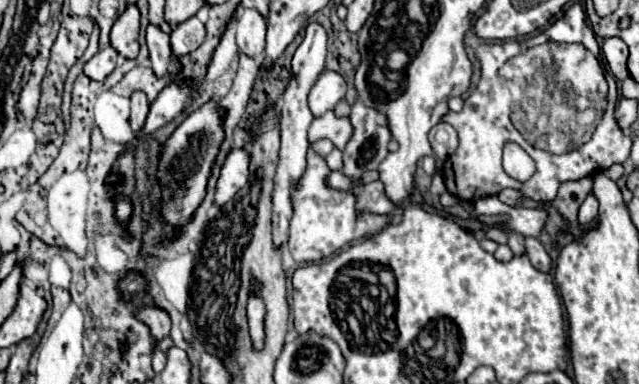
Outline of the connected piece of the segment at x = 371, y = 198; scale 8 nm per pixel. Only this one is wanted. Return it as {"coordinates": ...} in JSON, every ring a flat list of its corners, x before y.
{"coordinates":[[373,181,361,187,351,189,357,195,357,207,361,211,371,211,371,213,393,213,397,205,385,195,385,187,381,181]]}

